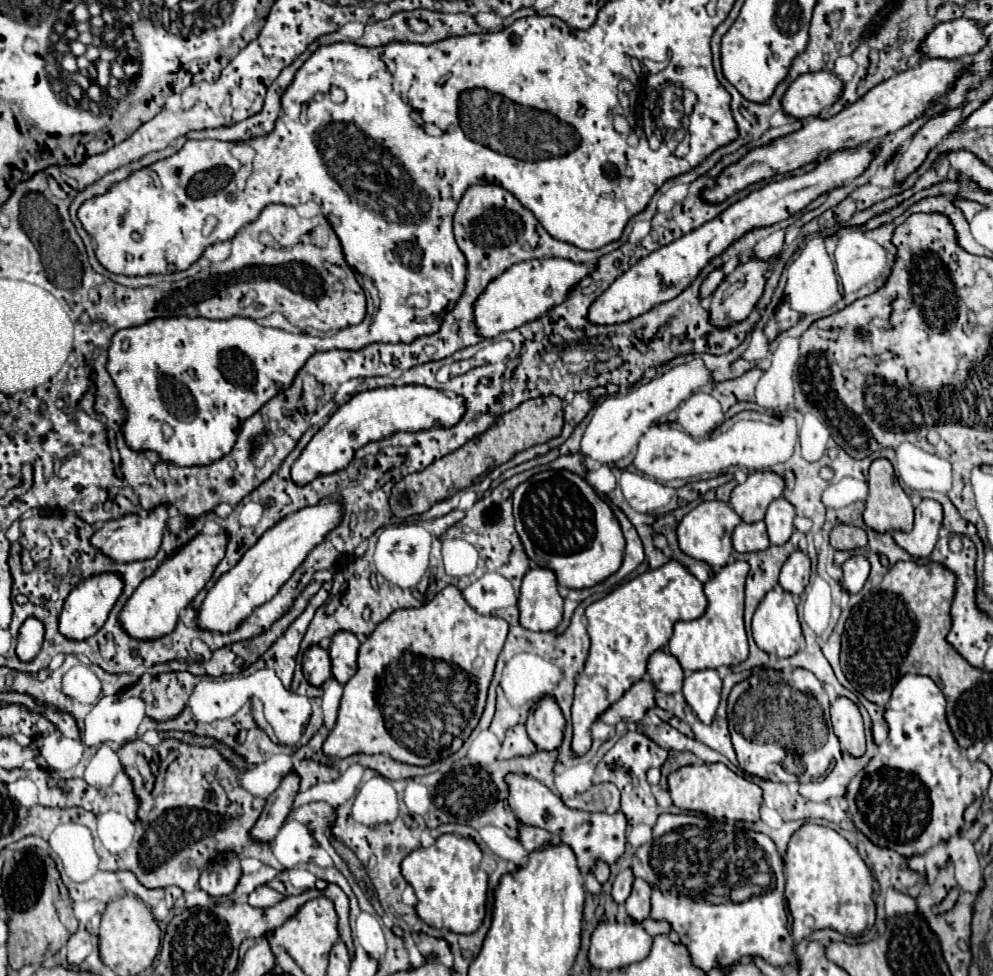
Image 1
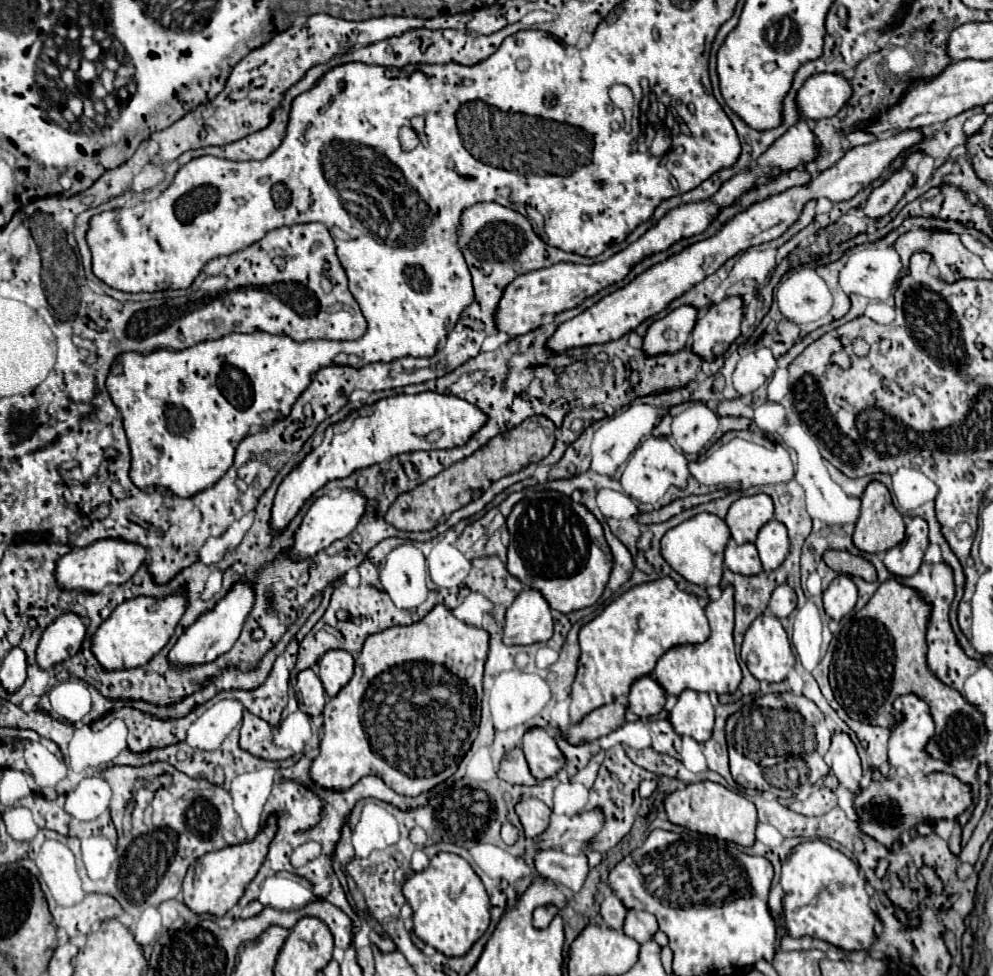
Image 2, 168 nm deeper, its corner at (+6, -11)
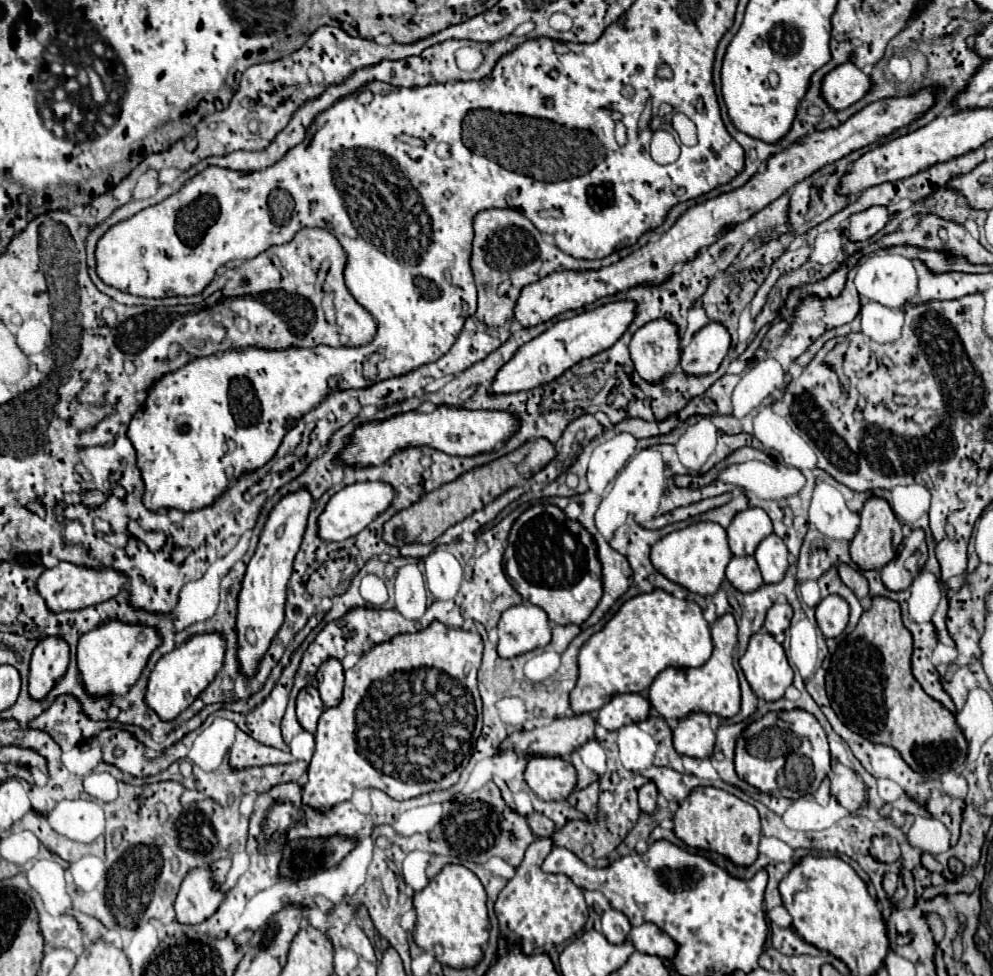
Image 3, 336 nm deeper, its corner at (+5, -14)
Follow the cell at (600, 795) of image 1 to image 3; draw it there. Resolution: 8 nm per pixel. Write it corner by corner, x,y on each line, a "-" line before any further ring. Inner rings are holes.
549,838
535,840
527,848
515,876
499,892
499,898
495,902
495,916
499,920
501,936
505,938
507,946
519,946
523,954
531,954
545,944
561,944
577,936
587,922
587,904
583,890
575,886
567,876
551,876
541,870
543,858
551,848
553,844

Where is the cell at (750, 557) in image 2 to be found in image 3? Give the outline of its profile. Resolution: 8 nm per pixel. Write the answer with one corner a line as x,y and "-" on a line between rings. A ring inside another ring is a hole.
753,556
731,558
731,562
727,566
727,580
739,592
755,592
759,586
763,586
763,578
761,578
759,566

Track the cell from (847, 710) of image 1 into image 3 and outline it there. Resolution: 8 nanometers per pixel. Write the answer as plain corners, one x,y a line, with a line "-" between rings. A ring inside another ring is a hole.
837,762
835,772
831,772
831,796
837,798
837,802
847,808
849,812
855,812
865,802
865,784
863,780
847,766

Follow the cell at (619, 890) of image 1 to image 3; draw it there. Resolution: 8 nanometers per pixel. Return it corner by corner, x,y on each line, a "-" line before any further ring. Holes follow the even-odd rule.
611,908
611,910
603,912
601,922
603,922
603,934
611,944
623,944
627,940
631,924
625,914

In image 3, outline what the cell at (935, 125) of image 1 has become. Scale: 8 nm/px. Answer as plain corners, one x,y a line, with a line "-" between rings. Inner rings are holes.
873,206
871,210
853,214
849,218
849,240
851,242
863,242
869,240
873,234
877,234
889,220
889,212
885,206

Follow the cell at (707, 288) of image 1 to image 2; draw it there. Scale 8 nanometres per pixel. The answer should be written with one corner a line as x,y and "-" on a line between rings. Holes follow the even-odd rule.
682,305
670,311
664,319
654,321
644,335
644,351
648,355
658,355
658,351
680,351
694,329
698,309
692,305

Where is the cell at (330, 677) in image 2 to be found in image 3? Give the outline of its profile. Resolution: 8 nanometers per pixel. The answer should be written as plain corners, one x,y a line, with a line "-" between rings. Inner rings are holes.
329,658
325,660
317,674
317,690
321,694
321,700
325,706
337,706
341,702
341,694
343,694
343,666
339,660

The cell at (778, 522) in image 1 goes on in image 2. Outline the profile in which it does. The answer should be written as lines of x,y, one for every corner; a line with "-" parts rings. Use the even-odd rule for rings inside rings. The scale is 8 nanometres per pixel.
776,519
768,521
760,529
758,539
756,539
756,549
760,553
764,571
772,571
774,567
780,567
788,555
788,547
790,547
790,543
788,543
788,531
786,531
784,523
780,523

